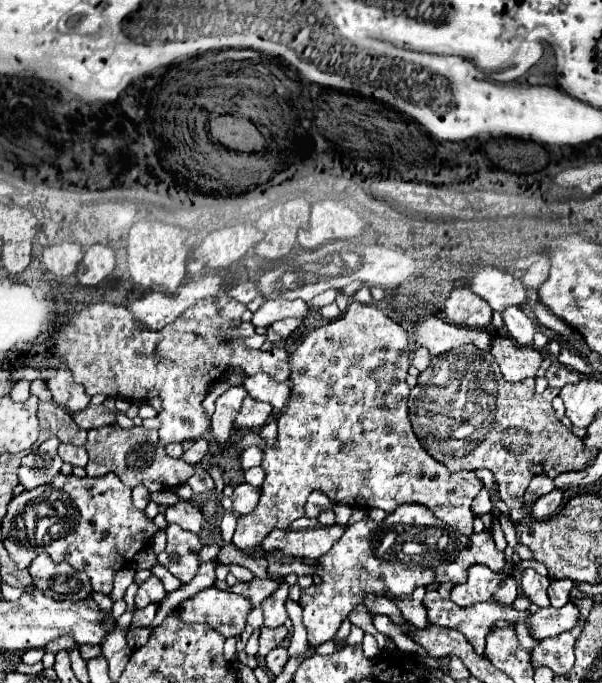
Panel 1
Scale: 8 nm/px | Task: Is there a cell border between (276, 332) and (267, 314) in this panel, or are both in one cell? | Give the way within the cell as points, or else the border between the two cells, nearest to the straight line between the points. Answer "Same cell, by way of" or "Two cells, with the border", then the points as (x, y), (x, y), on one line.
Two cells, with the border (267, 328), (271, 326), (271, 324), (274, 324), (275, 322), (278, 322), (279, 320), (285, 318), (295, 317), (304, 319)

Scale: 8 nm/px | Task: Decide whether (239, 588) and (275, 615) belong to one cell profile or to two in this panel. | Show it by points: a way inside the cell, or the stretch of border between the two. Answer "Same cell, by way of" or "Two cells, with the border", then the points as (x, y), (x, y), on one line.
Two cells, with the border (261, 605), (263, 600), (266, 600), (279, 588), (280, 582)

